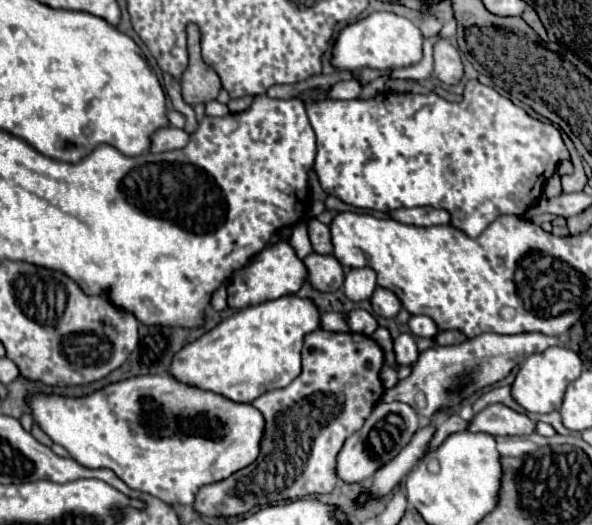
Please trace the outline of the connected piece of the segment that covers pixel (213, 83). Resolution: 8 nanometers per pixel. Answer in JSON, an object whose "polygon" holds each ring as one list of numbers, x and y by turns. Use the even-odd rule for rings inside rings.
{"polygon":[[195,24,187,26,189,42,189,68,181,76,183,100,187,104,199,104,215,100,221,90,221,78,201,58,201,32]]}

